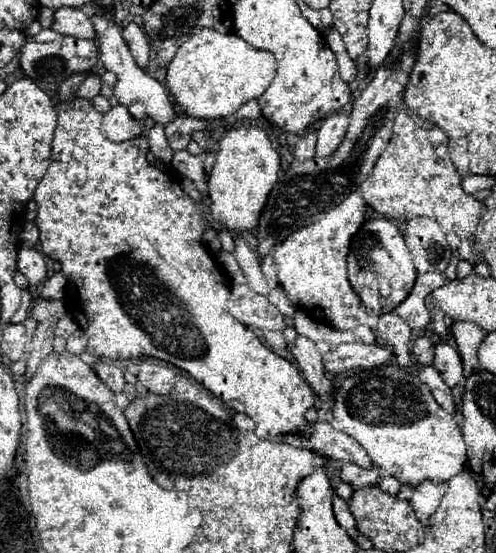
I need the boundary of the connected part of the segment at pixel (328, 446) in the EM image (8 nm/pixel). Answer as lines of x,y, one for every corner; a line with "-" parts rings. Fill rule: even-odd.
327,421
313,423
313,433
309,437
303,435
285,435
285,441
293,447
319,451
331,459
343,461
343,463
355,463
361,467
373,467
369,455
363,451
363,447
347,433
337,431

